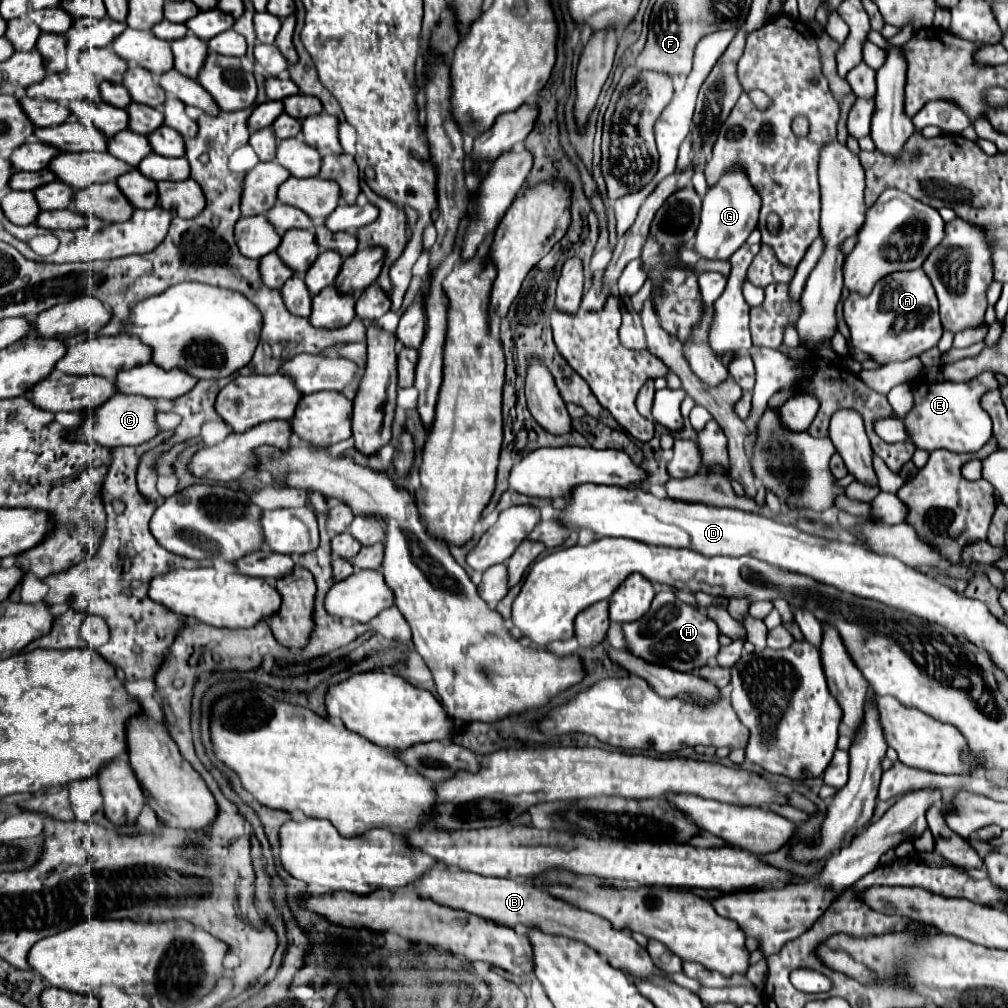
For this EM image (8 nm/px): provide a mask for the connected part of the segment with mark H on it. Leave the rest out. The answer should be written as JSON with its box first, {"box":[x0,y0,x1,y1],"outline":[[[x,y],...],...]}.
{"box":[621,590,719,672],"outline":[[[671,590],[659,592],[653,598],[651,608],[643,618],[621,626],[623,626],[627,650],[633,656],[643,658],[649,664],[669,666],[677,672],[689,672],[693,668],[701,668],[709,664],[719,652],[717,624],[709,620],[705,614],[701,614],[699,610],[691,610],[691,606],[679,602]]]}

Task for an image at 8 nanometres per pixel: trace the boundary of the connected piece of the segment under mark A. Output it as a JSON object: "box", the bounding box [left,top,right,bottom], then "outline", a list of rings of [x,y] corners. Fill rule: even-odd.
{"box":[843,268,943,364],"outline":[[[923,268],[893,272],[881,278],[867,296],[851,292],[843,302],[843,318],[849,326],[853,346],[871,354],[879,364],[919,356],[921,352],[933,348],[943,334],[935,290],[927,274],[923,274]]]}

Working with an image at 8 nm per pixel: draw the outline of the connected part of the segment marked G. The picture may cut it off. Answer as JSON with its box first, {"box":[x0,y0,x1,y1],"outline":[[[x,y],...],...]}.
{"box":[695,170,759,260],"outline":[[[731,170],[727,178],[721,178],[703,198],[701,224],[695,234],[695,252],[701,258],[709,260],[729,260],[731,254],[745,244],[747,236],[755,230],[759,218],[759,194],[747,182],[747,176],[741,170]]]}

